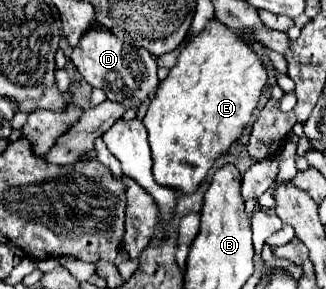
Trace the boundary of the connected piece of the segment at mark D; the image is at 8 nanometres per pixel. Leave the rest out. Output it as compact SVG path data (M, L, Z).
M101 26L91 28L91 30L81 38L79 46L73 48L71 60L73 60L73 64L77 66L77 70L81 72L81 76L83 76L91 86L101 88L111 102L123 104L125 110L131 110L131 108L139 110L141 104L149 100L149 94L151 94L151 92L157 88L157 84L159 84L159 80L157 80L157 64L155 64L155 60L151 58L151 54L149 54L145 48L139 48L139 46L135 46L135 44L129 44L129 42L125 42L125 40L115 38L107 28L101 28Z

